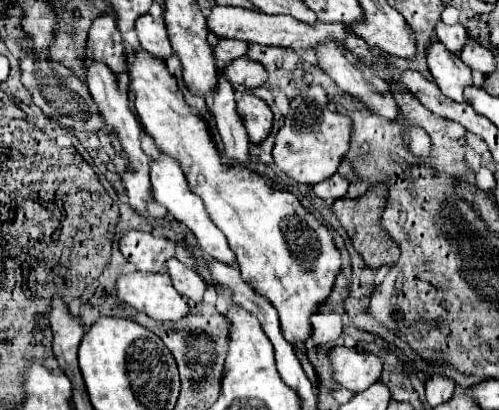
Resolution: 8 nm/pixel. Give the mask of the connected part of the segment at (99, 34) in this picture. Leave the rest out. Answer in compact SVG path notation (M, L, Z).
M99 16L89 30L89 40L87 40L87 58L93 62L103 62L105 66L111 68L113 74L123 74L127 72L127 64L123 60L125 48L121 34L115 26L115 16Z

